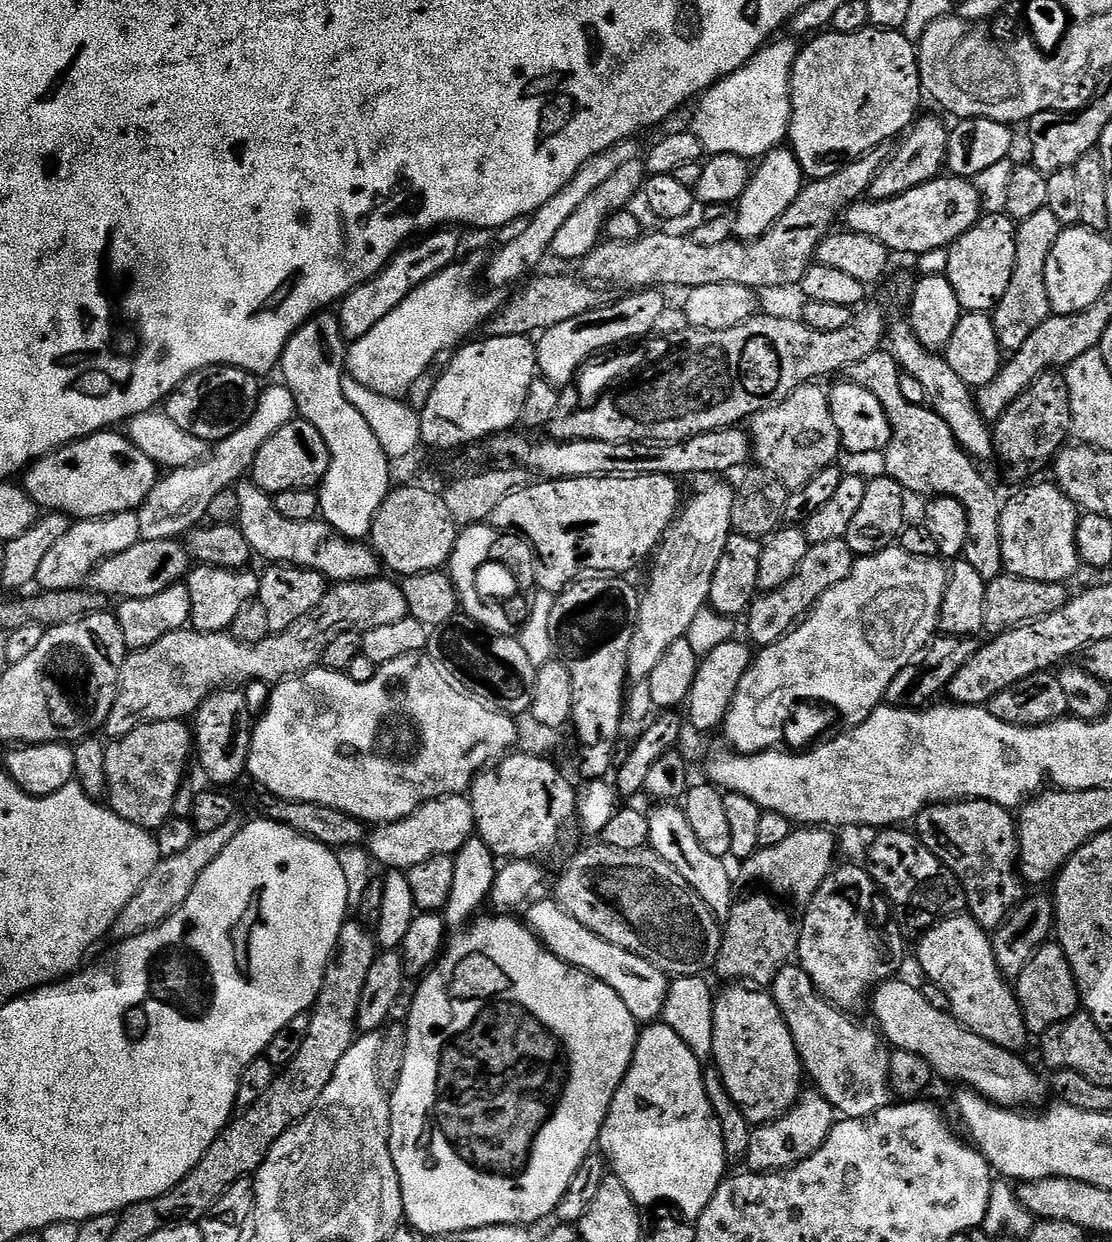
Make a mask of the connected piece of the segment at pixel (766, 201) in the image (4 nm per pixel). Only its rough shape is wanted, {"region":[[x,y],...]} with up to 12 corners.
{"region":[[791,147],[755,165],[734,208],[745,242],[766,234],[806,183]]}

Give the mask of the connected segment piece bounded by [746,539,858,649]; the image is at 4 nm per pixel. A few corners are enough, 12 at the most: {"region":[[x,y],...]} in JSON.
{"region":[[844,539],[811,545],[794,578],[746,613],[762,649],[788,635],[857,559]]}

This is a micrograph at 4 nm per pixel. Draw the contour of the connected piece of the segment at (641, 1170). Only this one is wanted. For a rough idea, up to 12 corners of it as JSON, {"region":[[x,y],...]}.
{"region":[[639,1029],[598,1148],[644,1210],[725,1180],[702,1061]]}

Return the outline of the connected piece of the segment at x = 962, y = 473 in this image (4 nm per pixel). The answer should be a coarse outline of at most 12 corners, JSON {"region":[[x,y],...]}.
{"region":[[881,350],[846,369],[882,402],[883,471],[905,493],[949,496],[970,522],[962,557],[1005,575],[1002,496],[950,426],[902,394]]}

